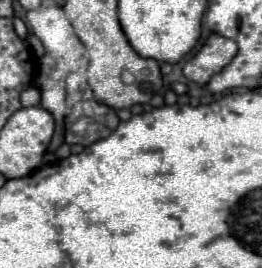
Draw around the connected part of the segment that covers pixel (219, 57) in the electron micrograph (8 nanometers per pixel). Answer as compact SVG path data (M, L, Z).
M212 34L202 46L202 50L192 60L186 62L184 76L196 84L208 84L214 74L218 74L230 64L236 52L238 48L234 40Z

